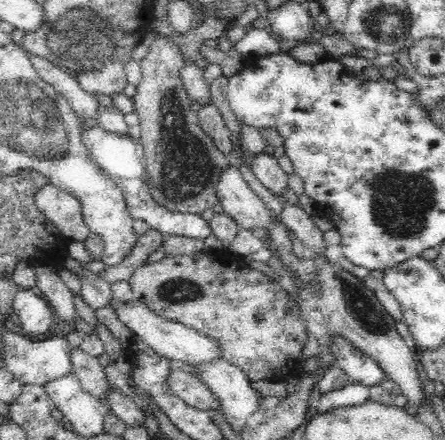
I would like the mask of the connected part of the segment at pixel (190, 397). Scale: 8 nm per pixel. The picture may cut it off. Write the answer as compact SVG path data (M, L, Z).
M176 370L170 378L170 387L174 394L186 402L188 406L201 411L218 410L222 413L220 399L199 378L182 370Z

